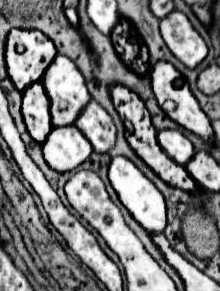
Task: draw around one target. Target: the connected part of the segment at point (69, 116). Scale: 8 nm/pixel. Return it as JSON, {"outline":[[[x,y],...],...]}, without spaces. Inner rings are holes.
{"outline":[[[57,55],[41,81],[51,101],[51,123],[55,127],[73,125],[79,113],[91,101],[85,79],[77,65],[69,57]]]}

